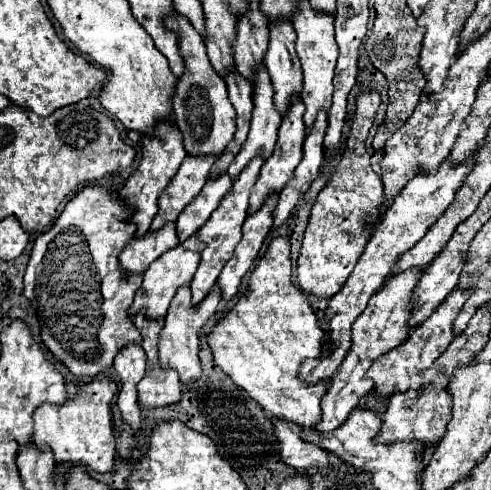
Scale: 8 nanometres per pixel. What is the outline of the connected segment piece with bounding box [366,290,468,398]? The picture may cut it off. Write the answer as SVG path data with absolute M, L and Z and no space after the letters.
M454 290L454 292L436 308L436 312L434 312L428 320L424 320L422 324L418 324L418 326L412 328L412 332L408 334L408 338L406 338L400 346L392 348L392 350L388 350L388 352L384 352L384 354L380 354L380 356L372 362L372 366L370 366L370 370L366 372L366 376L374 380L374 390L376 390L378 394L390 398L394 392L406 392L408 388L418 388L418 386L420 386L420 382L422 382L424 378L422 378L422 374L420 374L419 364L424 363L425 360L429 363L434 363L436 358L442 354L442 350L448 348L450 340L454 338L452 320L460 314L460 308L462 308L462 304L464 304L466 298L468 298L468 290Z

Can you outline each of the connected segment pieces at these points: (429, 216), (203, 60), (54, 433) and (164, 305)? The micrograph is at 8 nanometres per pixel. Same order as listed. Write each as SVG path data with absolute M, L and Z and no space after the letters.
M448 158L438 166L436 174L414 174L406 182L406 186L396 194L396 198L384 212L382 220L374 228L374 234L368 240L362 256L358 258L352 274L348 276L346 284L332 300L328 300L326 314L328 314L328 326L330 326L330 342L336 348L330 348L332 354L328 354L328 356L320 356L316 360L302 362L300 378L304 382L318 382L322 378L330 378L338 370L338 366L342 364L342 360L350 348L350 338L352 338L350 328L352 328L356 316L360 316L360 312L364 312L370 296L384 284L384 280L388 278L388 274L392 272L392 268L396 266L400 256L406 250L410 250L424 236L424 232L438 220L438 216L450 206L450 202L454 200L454 194L460 190L460 186L464 184L464 180L466 180L468 172L472 172L472 168L474 168L474 158L464 160L460 164L452 164Z
M180 14L170 16L166 26L180 36L180 52L186 62L186 70L178 78L176 96L172 100L174 122L184 136L186 154L198 156L198 158L220 156L224 148L232 142L232 136L236 132L236 112L228 100L226 82L212 68L206 56L204 38L196 30L192 30L192 24L188 24L186 16L180 16Z
M94 378L80 386L76 396L62 406L42 404L34 412L34 436L32 442L38 448L50 448L58 464L88 466L94 472L110 472L114 468L114 434L112 434L112 412L106 396L116 396L116 384L106 378Z
M190 236L186 242L178 244L176 248L168 250L164 256L160 256L150 268L148 272L144 272L144 280L142 280L142 286L138 288L136 292L136 298L134 298L134 304L128 312L128 316L132 318L136 312L144 312L148 318L152 320L158 320L158 318L164 318L166 316L166 310L170 306L170 300L174 298L176 290L180 286L186 286L190 284L196 268L198 268L198 262L200 262L200 252L202 252L204 244L200 244L200 240L196 236Z

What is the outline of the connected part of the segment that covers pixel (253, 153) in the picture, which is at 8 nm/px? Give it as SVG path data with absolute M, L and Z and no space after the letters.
M264 66L256 72L254 82L256 82L254 84L254 112L252 112L250 132L236 160L228 168L228 176L232 180L240 176L240 172L246 168L250 160L254 158L268 160L268 156L272 156L276 134L282 122L282 116L272 104L272 84L270 84L270 76Z

